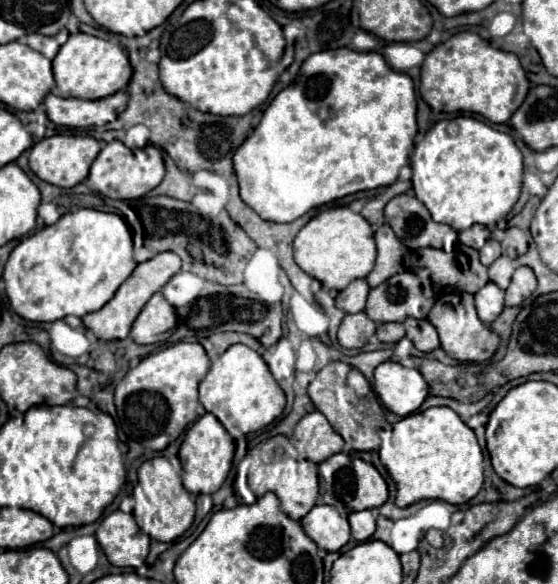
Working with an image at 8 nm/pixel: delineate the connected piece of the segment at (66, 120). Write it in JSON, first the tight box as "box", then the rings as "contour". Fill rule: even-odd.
{"box":[44,90,128,128],"contour":[[[128,90],[116,92],[116,96],[106,96],[104,100],[76,100],[58,98],[48,94],[44,98],[44,108],[48,118],[58,126],[68,128],[88,128],[104,126],[112,122],[128,104]]]}

